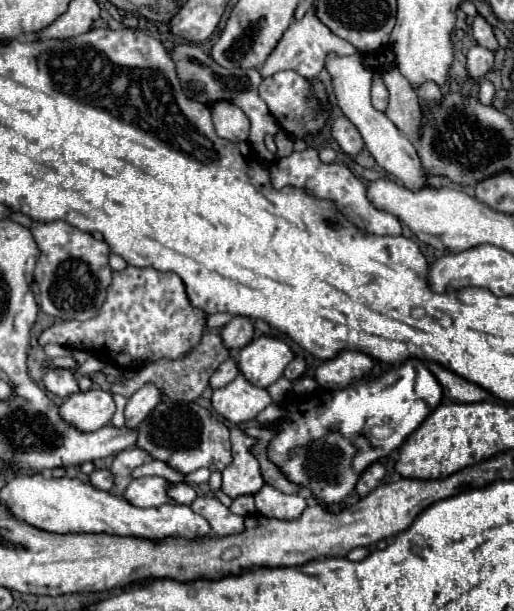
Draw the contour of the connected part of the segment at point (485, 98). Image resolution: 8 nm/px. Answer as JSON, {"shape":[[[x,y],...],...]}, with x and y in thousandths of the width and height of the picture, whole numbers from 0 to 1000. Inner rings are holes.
{"shape":[[[938,129],[938,136],[934,136],[934,155],[930,155],[934,169],[938,169],[938,172],[957,172],[961,152],[965,152],[961,139],[957,139],[949,129]]]}

